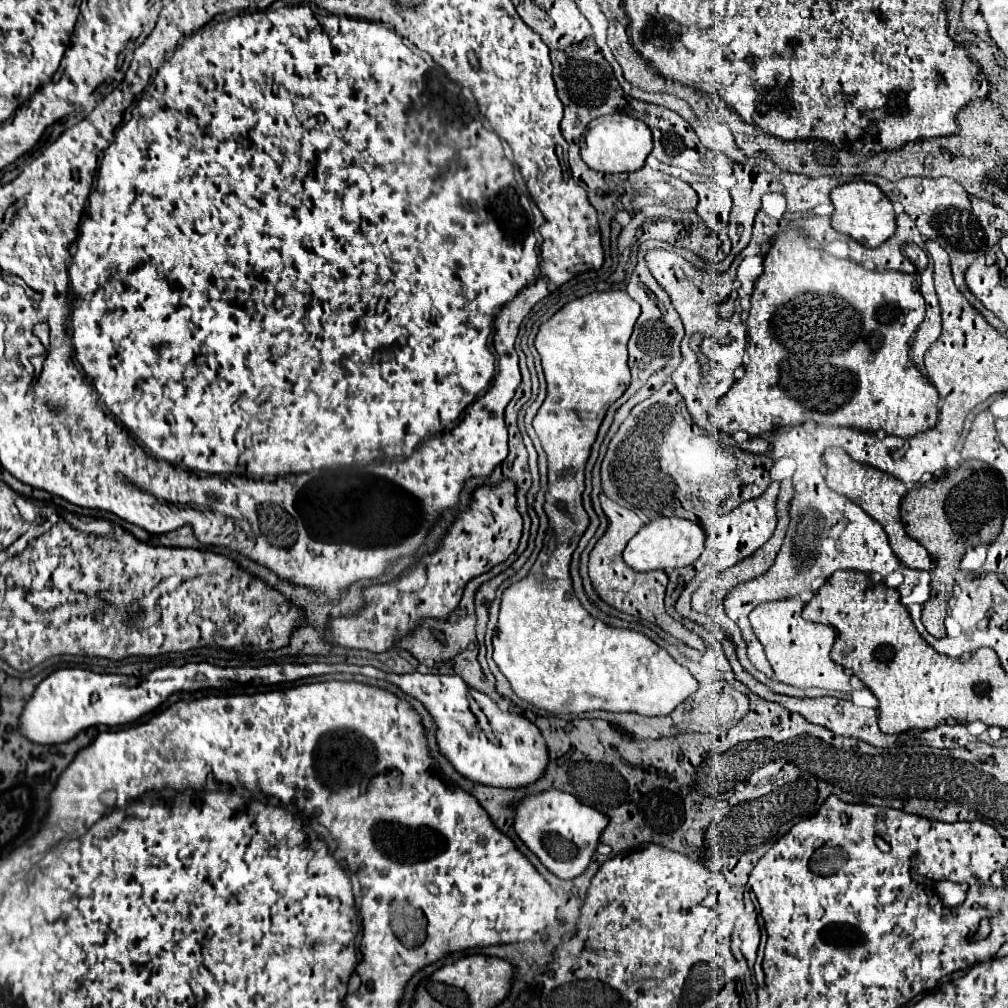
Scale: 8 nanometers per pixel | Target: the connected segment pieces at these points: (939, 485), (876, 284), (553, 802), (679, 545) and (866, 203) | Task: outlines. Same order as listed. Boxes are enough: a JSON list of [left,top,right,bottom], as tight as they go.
[[900,463,1006,637],[710,231,938,437],[514,789,608,879],[624,517,704,571],[830,179,896,247]]

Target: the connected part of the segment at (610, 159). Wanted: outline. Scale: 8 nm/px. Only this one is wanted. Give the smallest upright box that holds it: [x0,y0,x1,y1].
[580,113,652,173]

